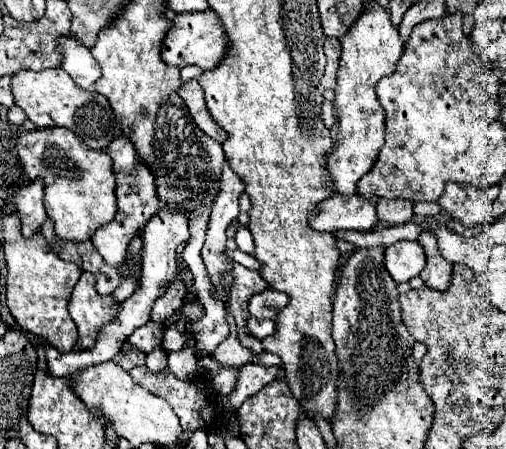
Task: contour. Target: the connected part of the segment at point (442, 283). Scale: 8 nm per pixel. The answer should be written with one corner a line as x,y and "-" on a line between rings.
422,232
418,242
422,244
424,252
426,252
426,268
420,272
420,278
424,280
426,286
434,288
434,290
446,290
450,286
452,280
452,264
440,254
438,244
436,244
436,236
432,232

